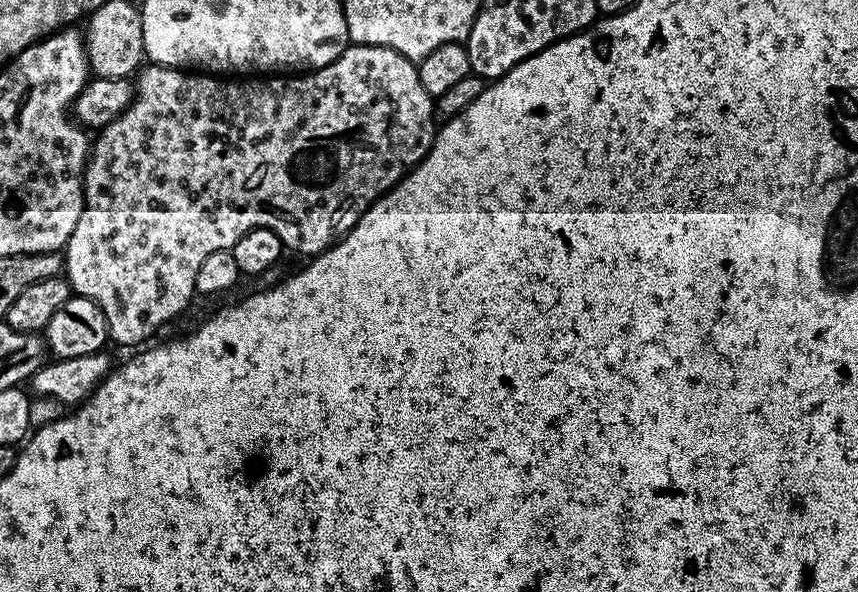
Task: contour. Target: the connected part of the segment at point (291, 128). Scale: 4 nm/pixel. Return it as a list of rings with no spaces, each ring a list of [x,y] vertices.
[[[352,44],[352,45],[351,45],[351,46],[349,46],[349,47],[347,47],[347,48],[345,48],[345,49],[344,49],[344,52],[343,52],[343,53],[342,53],[342,54],[341,54],[341,55],[340,55],[340,56],[339,56],[339,57],[338,57],[338,58],[334,58],[334,62],[330,62],[330,63],[329,63],[329,64],[327,64],[327,65],[326,65],[326,66],[322,66],[322,67],[321,67],[321,68],[318,68],[318,69],[315,69],[315,70],[309,70],[309,71],[307,71],[307,72],[305,72],[305,73],[303,73],[303,74],[288,74],[288,75],[284,75],[284,74],[272,74],[272,75],[269,75],[269,76],[268,76],[268,77],[267,77],[267,78],[252,78],[252,79],[249,79],[249,80],[252,80],[252,81],[250,81],[250,82],[249,82],[249,84],[243,84],[243,82],[242,82],[242,81],[240,81],[240,80],[243,80],[243,79],[240,79],[240,78],[221,78],[221,77],[220,77],[220,76],[219,76],[219,75],[216,75],[216,74],[197,74],[197,73],[196,73],[196,72],[195,72],[195,71],[192,71],[192,70],[181,70],[181,69],[179,69],[179,68],[169,68],[169,67],[167,67],[167,66],[165,66],[165,65],[162,65],[162,64],[154,64],[154,63],[149,63],[149,64],[148,64],[148,65],[147,65],[147,66],[144,66],[144,67],[141,67],[141,68],[140,68],[140,69],[139,69],[139,72],[138,72],[138,75],[137,75],[137,76],[136,76],[136,77],[135,77],[135,80],[134,80],[134,91],[133,91],[133,93],[132,93],[132,101],[131,101],[131,102],[130,102],[130,106],[129,106],[129,107],[128,107],[128,108],[127,108],[127,110],[125,110],[125,112],[123,112],[123,113],[122,113],[122,114],[118,114],[118,118],[114,118],[114,122],[110,122],[110,123],[109,123],[109,124],[107,124],[107,125],[106,125],[106,126],[105,126],[105,127],[104,127],[104,128],[102,128],[102,129],[99,129],[99,131],[97,131],[97,132],[96,132],[96,133],[95,133],[95,136],[94,136],[94,139],[93,139],[93,140],[92,140],[92,141],[91,141],[91,144],[90,144],[90,151],[89,151],[89,154],[88,154],[88,162],[87,162],[87,164],[85,164],[85,165],[84,165],[84,209],[83,209],[83,210],[82,210],[82,214],[81,214],[81,215],[80,215],[80,217],[79,217],[79,218],[78,218],[78,226],[74,226],[74,234],[70,234],[70,238],[69,238],[69,239],[68,239],[68,243],[67,243],[67,244],[65,244],[65,245],[64,245],[64,247],[63,247],[63,249],[62,249],[62,255],[63,255],[63,258],[64,258],[64,267],[63,267],[63,269],[62,269],[62,272],[63,272],[63,275],[65,275],[65,276],[67,276],[67,278],[68,278],[68,284],[69,284],[69,285],[70,285],[70,287],[71,287],[71,288],[72,288],[72,290],[73,290],[73,293],[75,293],[75,295],[77,295],[77,296],[81,296],[81,297],[82,297],[82,298],[90,298],[90,302],[94,302],[94,303],[95,303],[95,304],[96,304],[96,305],[97,305],[97,306],[98,306],[98,310],[102,310],[102,314],[103,314],[103,315],[104,315],[104,317],[105,317],[105,318],[106,318],[106,326],[107,326],[107,327],[108,327],[108,339],[109,339],[109,341],[111,341],[111,343],[112,343],[112,344],[113,344],[113,345],[114,345],[114,344],[115,344],[115,343],[116,343],[116,344],[140,344],[140,343],[141,343],[141,344],[140,344],[140,345],[143,345],[143,344],[144,344],[144,343],[145,343],[145,342],[148,342],[148,341],[144,341],[144,342],[143,342],[143,340],[148,340],[148,339],[150,339],[150,338],[151,338],[151,336],[152,336],[152,335],[154,335],[154,334],[155,334],[155,332],[156,332],[156,331],[158,331],[158,330],[159,330],[159,328],[160,328],[160,327],[162,327],[162,326],[163,326],[163,324],[168,324],[168,323],[170,323],[170,322],[171,322],[171,320],[172,320],[172,319],[174,319],[174,318],[175,318],[175,316],[180,316],[180,315],[182,315],[182,314],[183,314],[183,312],[184,312],[184,311],[186,311],[186,310],[187,310],[187,308],[188,308],[188,303],[190,303],[190,302],[191,302],[191,300],[192,300],[192,296],[193,296],[193,297],[195,297],[195,296],[196,296],[196,295],[197,295],[197,291],[196,291],[196,279],[197,279],[197,278],[198,278],[198,269],[200,269],[200,268],[201,268],[201,266],[202,266],[202,261],[203,261],[203,260],[205,260],[205,259],[206,259],[206,257],[208,257],[208,255],[209,255],[209,254],[214,254],[214,250],[222,250],[222,249],[223,249],[223,248],[226,248],[226,249],[229,249],[229,250],[231,250],[231,248],[232,248],[232,247],[233,247],[233,246],[234,246],[234,242],[238,242],[238,238],[239,238],[239,237],[240,237],[240,236],[241,236],[241,235],[242,235],[242,234],[246,234],[246,233],[247,233],[247,232],[249,232],[249,231],[250,231],[250,230],[254,230],[254,229],[255,229],[255,228],[269,228],[269,229],[270,229],[270,230],[274,230],[274,234],[278,234],[278,238],[279,238],[279,239],[280,239],[280,241],[282,241],[282,243],[283,243],[283,244],[284,244],[284,246],[285,246],[285,249],[288,249],[288,250],[291,250],[291,251],[292,251],[292,248],[293,248],[293,250],[294,250],[294,251],[296,251],[296,252],[301,252],[301,254],[302,254],[302,255],[304,255],[304,258],[311,258],[311,257],[314,257],[314,256],[318,256],[318,255],[320,255],[320,253],[322,253],[322,252],[324,252],[324,251],[325,251],[325,250],[327,250],[327,248],[333,248],[333,247],[334,247],[334,246],[335,246],[335,244],[337,244],[337,242],[339,242],[339,240],[340,240],[340,239],[342,239],[342,237],[343,237],[343,236],[345,236],[345,235],[346,235],[346,234],[347,234],[347,232],[348,232],[348,231],[350,231],[350,230],[351,230],[351,229],[352,229],[352,228],[353,228],[353,227],[354,227],[354,226],[355,226],[355,225],[356,225],[356,224],[357,224],[357,223],[358,223],[358,221],[359,221],[359,220],[360,220],[360,219],[361,219],[361,218],[362,218],[362,214],[363,214],[363,213],[364,213],[364,211],[365,211],[365,210],[366,210],[366,209],[368,209],[368,207],[370,207],[370,205],[372,205],[372,203],[373,203],[373,202],[375,202],[375,201],[376,201],[376,200],[377,200],[377,199],[378,199],[378,198],[379,198],[379,196],[383,196],[383,195],[384,195],[384,193],[386,193],[386,192],[388,192],[388,191],[390,191],[390,190],[391,190],[391,189],[392,189],[392,187],[393,187],[393,186],[394,186],[394,185],[395,185],[395,184],[397,184],[397,183],[398,183],[398,181],[400,181],[400,180],[401,180],[401,179],[402,179],[402,178],[403,178],[403,177],[404,177],[404,176],[405,176],[405,174],[406,174],[406,173],[408,173],[408,172],[409,172],[409,170],[411,170],[411,169],[412,169],[412,168],[414,168],[414,167],[416,167],[416,164],[417,164],[417,163],[418,163],[418,162],[422,162],[422,158],[426,158],[426,154],[427,154],[427,153],[428,153],[428,151],[429,151],[429,150],[430,150],[430,146],[431,146],[431,145],[432,145],[432,142],[433,142],[433,140],[435,140],[435,139],[436,139],[436,133],[437,133],[437,131],[438,131],[438,120],[437,120],[437,117],[436,117],[436,116],[435,116],[435,115],[434,115],[434,98],[433,98],[433,97],[432,97],[432,95],[430,95],[430,94],[429,94],[429,92],[428,92],[428,91],[427,91],[427,90],[426,90],[426,86],[422,86],[422,82],[421,82],[421,81],[420,81],[420,79],[419,79],[419,78],[418,78],[418,67],[417,67],[417,65],[416,65],[416,64],[415,64],[415,63],[413,63],[413,61],[411,61],[411,60],[407,60],[407,59],[406,59],[406,57],[404,57],[404,56],[403,56],[403,55],[402,55],[402,54],[398,54],[398,53],[397,53],[397,52],[395,52],[395,50],[393,50],[393,49],[392,49],[392,48],[383,48],[383,46],[381,46],[381,45],[380,45],[380,44],[379,44],[379,45],[378,45],[378,46],[370,46],[370,45],[369,45],[369,44]]]

